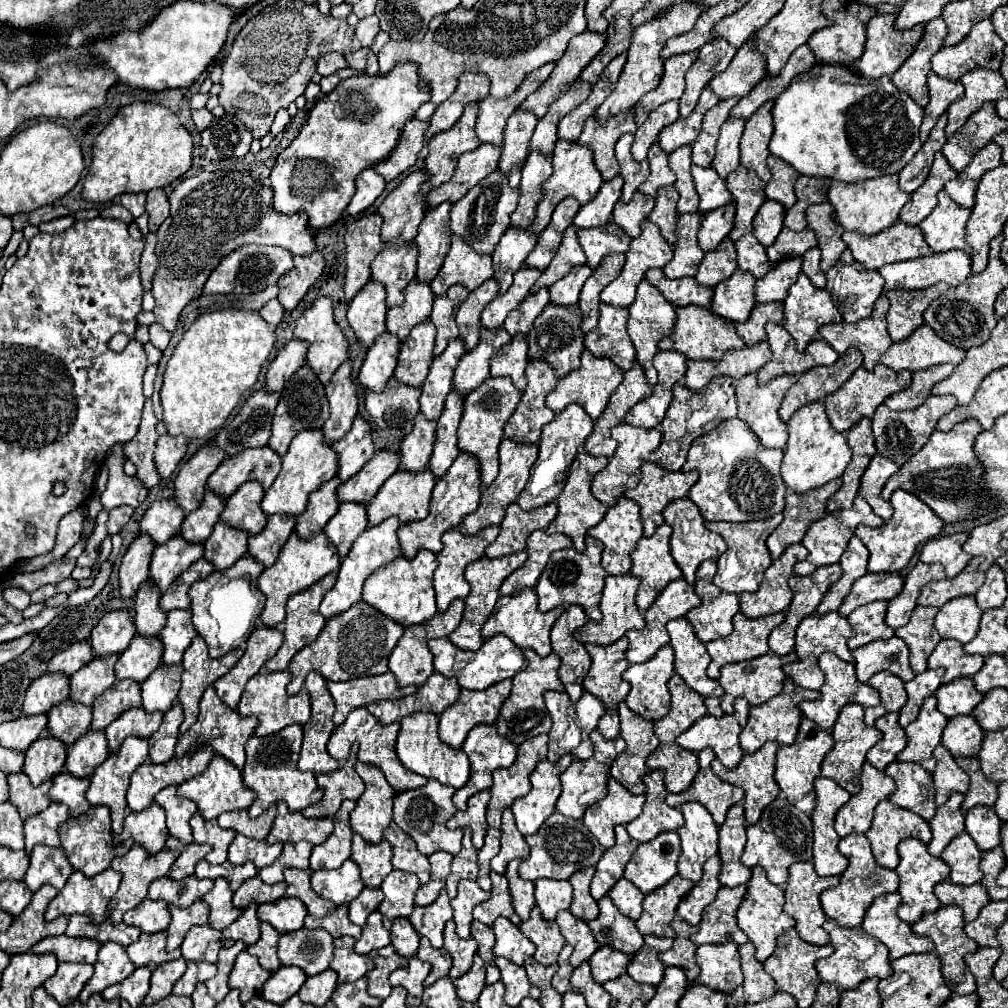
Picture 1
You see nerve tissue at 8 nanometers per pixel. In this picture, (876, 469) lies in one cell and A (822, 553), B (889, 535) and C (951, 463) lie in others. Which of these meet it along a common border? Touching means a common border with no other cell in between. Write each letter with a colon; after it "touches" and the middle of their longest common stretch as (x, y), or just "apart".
A: touches (871, 507)
B: touches (892, 510)
C: touches (885, 484)

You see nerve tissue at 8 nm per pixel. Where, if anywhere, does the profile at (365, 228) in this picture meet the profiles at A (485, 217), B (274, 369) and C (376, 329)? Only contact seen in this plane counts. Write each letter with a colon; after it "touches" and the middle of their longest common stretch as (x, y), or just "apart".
A: apart
B: apart
C: touches (359, 290)

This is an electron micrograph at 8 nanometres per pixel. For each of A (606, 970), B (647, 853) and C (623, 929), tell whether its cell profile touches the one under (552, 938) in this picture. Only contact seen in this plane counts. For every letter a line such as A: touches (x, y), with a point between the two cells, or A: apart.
A: apart
B: apart
C: apart

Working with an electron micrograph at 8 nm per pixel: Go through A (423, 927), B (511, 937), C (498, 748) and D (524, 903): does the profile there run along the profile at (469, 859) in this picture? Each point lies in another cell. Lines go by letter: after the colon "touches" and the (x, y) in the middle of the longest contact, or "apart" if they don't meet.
A: touches (447, 893)
B: apart
C: apart
D: apart

